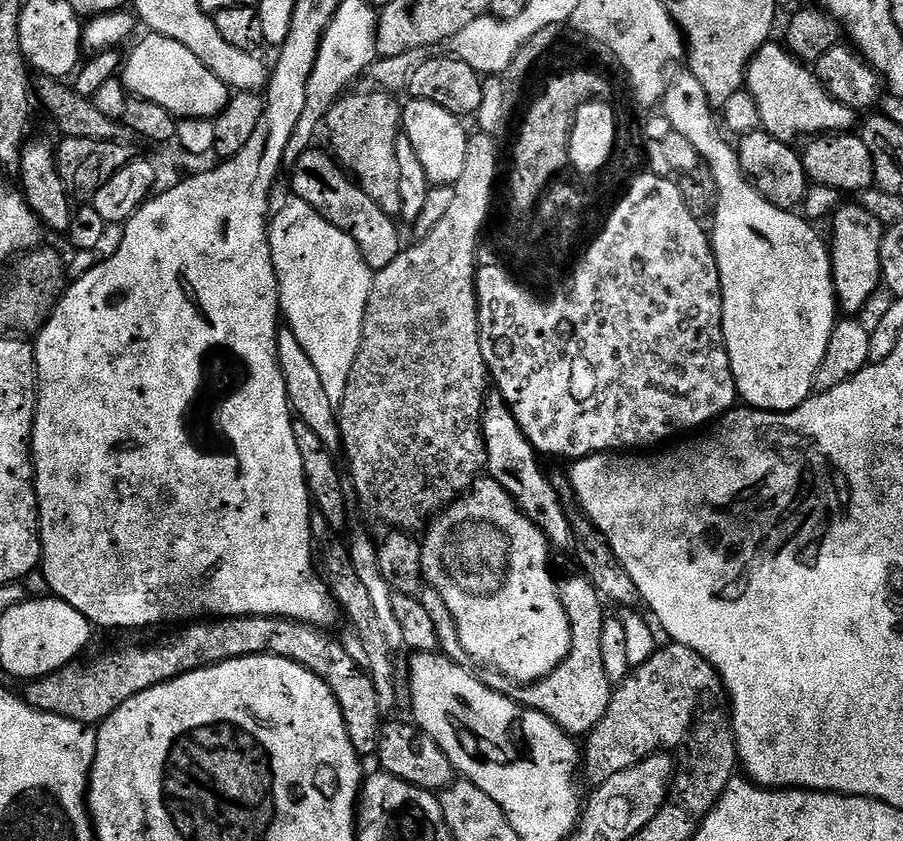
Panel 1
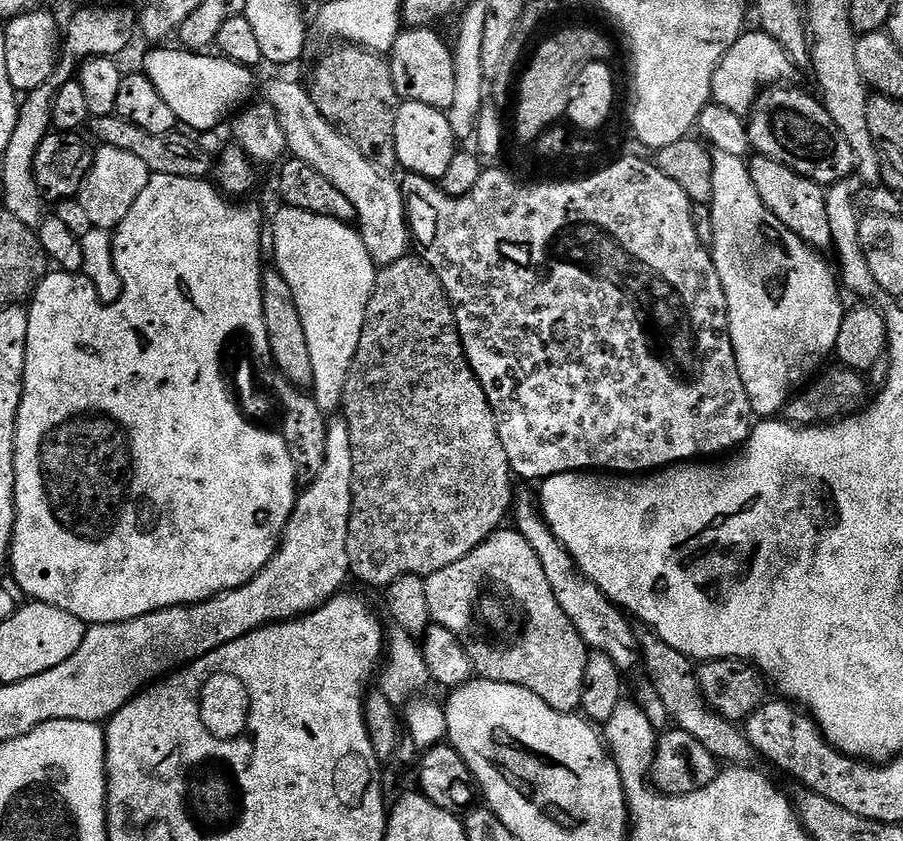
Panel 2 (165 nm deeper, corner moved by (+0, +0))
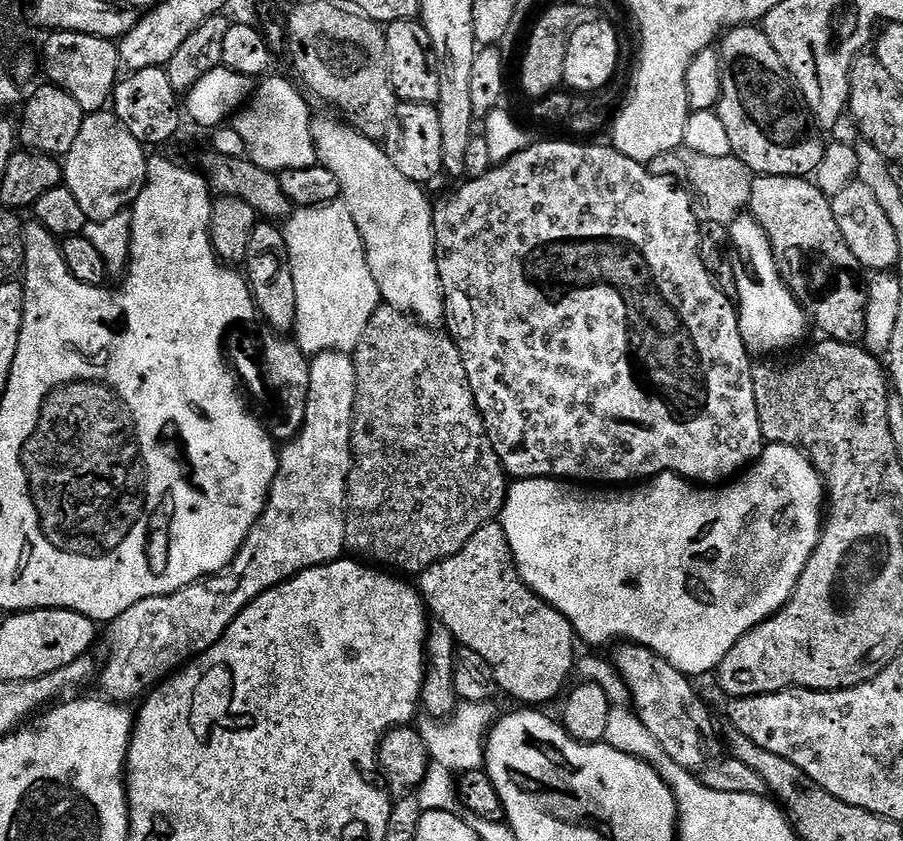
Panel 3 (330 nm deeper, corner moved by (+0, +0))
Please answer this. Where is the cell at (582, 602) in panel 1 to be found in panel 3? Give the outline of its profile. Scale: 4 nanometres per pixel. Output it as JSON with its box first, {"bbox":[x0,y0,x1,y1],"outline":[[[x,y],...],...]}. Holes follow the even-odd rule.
{"bbox":[418,522,578,706],"outline":[[[499,522],[482,526],[482,530],[478,530],[478,534],[474,534],[474,538],[458,550],[458,554],[440,560],[419,573],[418,580],[418,591],[435,623],[446,626],[460,648],[474,650],[474,654],[479,654],[489,664],[490,670],[494,670],[495,685],[501,693],[521,700],[524,706],[544,706],[540,704],[550,703],[560,691],[563,693],[569,687],[568,679],[574,676],[578,664],[578,637],[564,615],[541,600],[520,580],[504,527]]]}

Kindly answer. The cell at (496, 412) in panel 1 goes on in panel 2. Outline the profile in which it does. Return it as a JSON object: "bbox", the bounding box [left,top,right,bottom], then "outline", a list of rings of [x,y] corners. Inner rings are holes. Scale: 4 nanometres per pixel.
{"bbox":[514,495,641,674],"outline":[[[517,495],[514,500],[514,527],[516,531],[534,546],[534,554],[538,554],[538,562],[542,562],[542,570],[546,570],[546,578],[550,582],[550,590],[554,590],[554,598],[558,598],[558,606],[566,613],[566,618],[578,630],[578,634],[584,643],[593,652],[600,652],[610,663],[620,669],[621,673],[629,674],[641,667],[640,647],[636,641],[636,628],[633,621],[617,606],[613,604],[590,578],[580,573],[580,567],[574,562],[574,558],[558,542],[556,535],[548,529],[548,524],[541,516],[539,507],[528,496]]]}

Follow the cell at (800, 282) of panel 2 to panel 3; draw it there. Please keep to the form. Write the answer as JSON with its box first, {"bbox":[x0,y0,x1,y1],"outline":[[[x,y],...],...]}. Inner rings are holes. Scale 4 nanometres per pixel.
{"bbox":[728,214,810,358],"outline":[[[741,214],[728,228],[728,237],[732,240],[735,253],[736,291],[735,303],[740,313],[740,329],[744,345],[749,353],[760,358],[768,358],[771,352],[784,352],[792,348],[810,328],[810,321],[804,314],[800,303],[792,297],[792,291],[784,285],[776,259],[772,253],[772,243],[762,226],[751,214]]]}

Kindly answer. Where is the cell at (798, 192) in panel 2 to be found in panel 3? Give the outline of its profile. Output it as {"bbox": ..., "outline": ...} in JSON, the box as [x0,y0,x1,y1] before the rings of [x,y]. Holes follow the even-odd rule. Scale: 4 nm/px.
{"bbox":[748,176,868,344],"outline":[[[756,176],[752,181],[748,208],[772,243],[772,253],[784,285],[792,291],[792,297],[800,303],[814,328],[821,332],[819,335],[842,344],[863,341],[868,297],[866,280],[860,263],[842,238],[842,230],[838,230],[838,222],[834,222],[831,199],[811,179],[802,176]]]}

